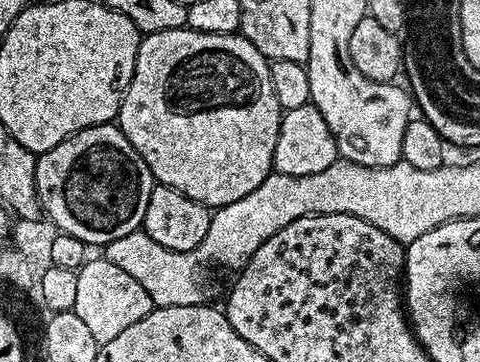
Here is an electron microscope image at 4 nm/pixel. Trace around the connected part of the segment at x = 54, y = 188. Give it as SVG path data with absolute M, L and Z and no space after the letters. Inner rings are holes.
M114 122L80 130L64 142L52 146L52 150L41 153L36 159L34 177L45 219L50 219L59 233L80 238L80 242L88 246L104 246L108 242L116 242L116 238L124 238L124 234L139 231L144 210L148 210L148 198L156 183L144 158L140 158L132 142L128 142L122 129Z

